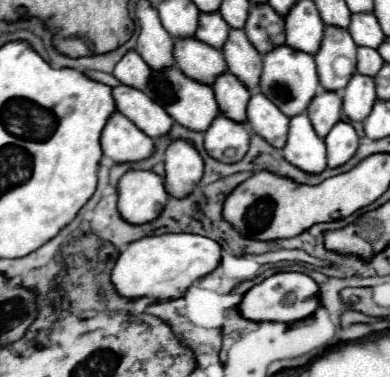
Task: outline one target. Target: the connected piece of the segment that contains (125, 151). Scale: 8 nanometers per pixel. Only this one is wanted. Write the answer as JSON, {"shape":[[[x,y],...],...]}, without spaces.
{"shape":[[[117,111],[109,117],[101,133],[101,149],[115,163],[135,163],[153,155],[155,141]]]}

